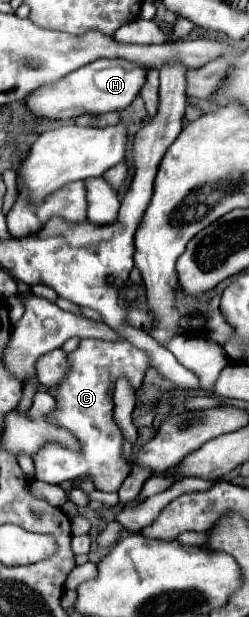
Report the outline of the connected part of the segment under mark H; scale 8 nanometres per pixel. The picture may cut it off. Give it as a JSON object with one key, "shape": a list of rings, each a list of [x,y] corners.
{"shape":[[[104,58],[78,68],[76,72],[60,78],[58,82],[36,88],[28,96],[28,100],[24,100],[24,104],[36,118],[48,120],[72,120],[78,118],[80,114],[106,114],[130,106],[132,100],[138,96],[144,78],[146,68],[120,58],[114,60]]]}

